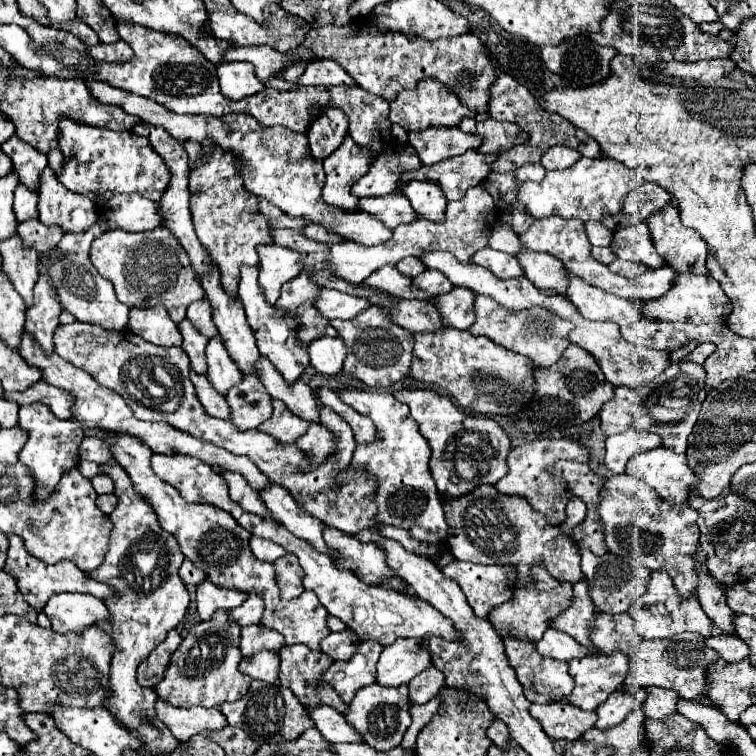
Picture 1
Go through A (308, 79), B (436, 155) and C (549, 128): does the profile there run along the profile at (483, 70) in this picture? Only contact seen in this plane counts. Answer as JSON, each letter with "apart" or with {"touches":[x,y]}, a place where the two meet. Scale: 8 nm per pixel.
{"A":{"touches":[339,65]},"B":"apart","C":{"touches":[489,90]}}

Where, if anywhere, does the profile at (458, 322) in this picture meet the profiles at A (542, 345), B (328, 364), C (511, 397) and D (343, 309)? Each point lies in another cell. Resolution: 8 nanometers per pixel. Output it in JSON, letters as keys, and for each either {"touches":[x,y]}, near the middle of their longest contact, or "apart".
{"A":{"touches":[474,313]},"B":"apart","C":{"touches":[455,328]},"D":"apart"}

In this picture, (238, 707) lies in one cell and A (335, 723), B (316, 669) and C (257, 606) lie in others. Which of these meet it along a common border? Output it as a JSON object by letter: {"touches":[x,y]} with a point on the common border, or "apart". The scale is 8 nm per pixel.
{"A":{"touches":[309,717]},"B":{"touches":[292,692]},"C":"apart"}

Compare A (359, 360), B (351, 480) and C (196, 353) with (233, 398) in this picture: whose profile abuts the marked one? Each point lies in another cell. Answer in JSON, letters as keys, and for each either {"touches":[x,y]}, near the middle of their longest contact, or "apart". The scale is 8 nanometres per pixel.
{"A":"apart","B":{"touches":[240,429]},"C":"apart"}

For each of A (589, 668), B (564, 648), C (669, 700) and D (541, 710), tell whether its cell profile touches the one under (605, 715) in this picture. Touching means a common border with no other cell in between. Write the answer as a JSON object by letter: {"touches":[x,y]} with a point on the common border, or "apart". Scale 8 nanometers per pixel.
{"A":{"touches":[606,699]},"B":"apart","C":{"touches":[643,696]},"D":{"touches":[596,718]}}

